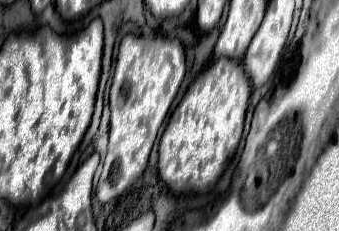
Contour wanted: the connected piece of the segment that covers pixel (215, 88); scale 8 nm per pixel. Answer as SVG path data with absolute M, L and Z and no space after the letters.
M217 59L189 85L159 141L159 177L173 193L209 191L233 159L243 135L251 83L235 59Z

